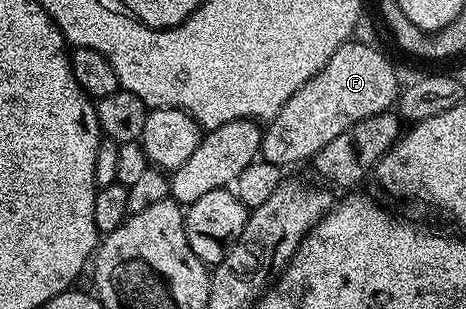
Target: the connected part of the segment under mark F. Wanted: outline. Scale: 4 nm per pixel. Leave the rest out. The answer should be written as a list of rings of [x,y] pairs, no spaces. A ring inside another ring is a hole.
[[[350,38],[343,46],[339,46],[339,50],[335,50],[335,54],[327,58],[323,70],[319,70],[310,80],[303,82],[303,86],[299,86],[299,90],[295,90],[295,94],[291,94],[291,98],[283,102],[279,114],[275,114],[275,118],[264,125],[260,159],[278,166],[301,164],[304,160],[305,163],[312,161],[314,154],[323,150],[323,146],[327,146],[331,138],[339,138],[339,134],[343,134],[363,118],[378,116],[396,105],[399,83],[397,84],[397,72],[393,69],[392,62],[379,49],[357,39]]]

